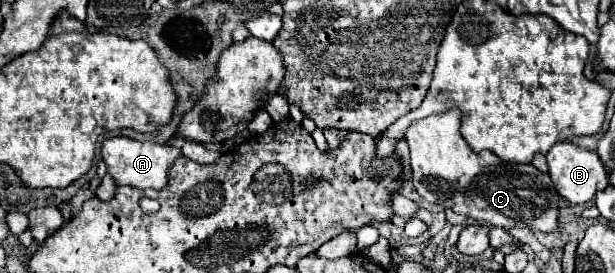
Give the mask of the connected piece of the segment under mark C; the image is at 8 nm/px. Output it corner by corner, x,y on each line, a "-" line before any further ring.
458,109
412,121
406,131
406,141
410,147
412,183
426,201
498,227
528,227
544,233
558,227
560,197
550,183
550,175
540,173
530,163
506,163
492,151
482,151
480,155
470,151
460,135

